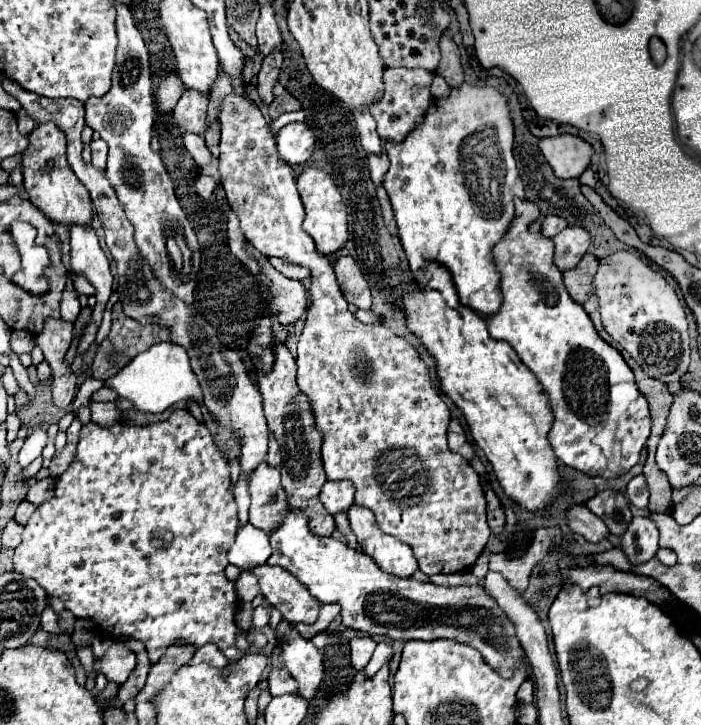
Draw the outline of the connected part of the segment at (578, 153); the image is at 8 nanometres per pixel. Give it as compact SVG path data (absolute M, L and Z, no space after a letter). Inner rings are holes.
M574 135L542 137L538 141L538 147L558 179L580 177L590 165L590 157L594 153L590 143Z

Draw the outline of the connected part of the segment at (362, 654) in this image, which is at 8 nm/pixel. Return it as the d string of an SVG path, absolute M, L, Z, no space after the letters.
M360 637L360 639L350 641L350 657L352 657L352 665L356 671L368 665L374 649L376 649L376 641L372 637Z

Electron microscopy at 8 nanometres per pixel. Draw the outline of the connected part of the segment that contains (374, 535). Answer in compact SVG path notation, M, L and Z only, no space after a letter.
M352 505L348 509L348 521L358 537L362 551L368 553L380 565L380 569L398 577L412 577L412 573L418 569L418 561L412 549L400 539L386 535L378 527L376 517L370 509Z

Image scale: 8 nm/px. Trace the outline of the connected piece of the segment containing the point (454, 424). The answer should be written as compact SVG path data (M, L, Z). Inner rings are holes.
M452 419L450 425L448 425L448 445L454 449L454 453L460 453L460 455L464 455L468 459L472 459L472 455L474 455L474 449L464 439L464 429L456 419Z

